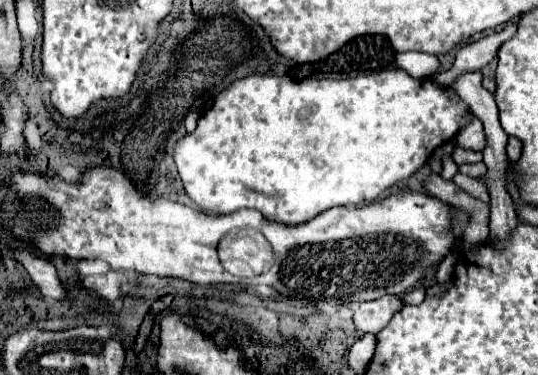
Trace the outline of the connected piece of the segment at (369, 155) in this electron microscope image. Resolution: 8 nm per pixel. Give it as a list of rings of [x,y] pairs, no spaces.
[[[399,67],[381,69],[377,73],[349,77],[349,79],[301,79],[295,81],[291,77],[275,77],[275,75],[249,75],[245,79],[235,79],[227,89],[219,93],[213,107],[199,119],[197,129],[191,135],[185,135],[175,145],[175,163],[179,169],[179,175],[183,179],[185,191],[189,197],[207,213],[233,213],[237,209],[249,207],[261,211],[267,219],[279,221],[279,223],[291,223],[299,225],[307,219],[313,219],[315,215],[337,207],[337,205],[359,205],[359,203],[371,203],[381,191],[395,187],[397,183],[407,181],[413,173],[417,173],[431,157],[431,153],[441,147],[443,143],[449,143],[455,139],[455,135],[467,125],[471,115],[471,109],[467,103],[459,99],[457,93],[453,93],[449,87],[437,85],[431,77],[415,79],[407,71]]]

